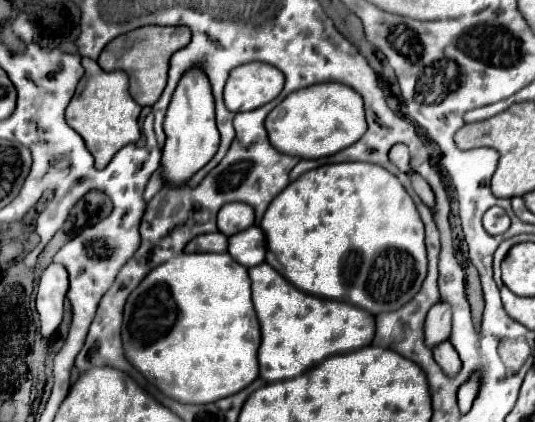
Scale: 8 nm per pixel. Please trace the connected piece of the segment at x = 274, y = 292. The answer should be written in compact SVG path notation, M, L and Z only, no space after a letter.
M267 262L249 268L249 276L251 276L253 304L255 304L259 324L261 324L261 336L263 336L261 348L259 348L259 368L261 368L263 380L277 382L277 380L297 378L333 354L359 350L359 348L371 344L371 340L375 336L375 318L369 312L365 312L361 308L353 308L351 304L343 304L339 300L327 300L327 298L317 298L317 296L305 294L305 292L297 290L293 284L289 284Z

